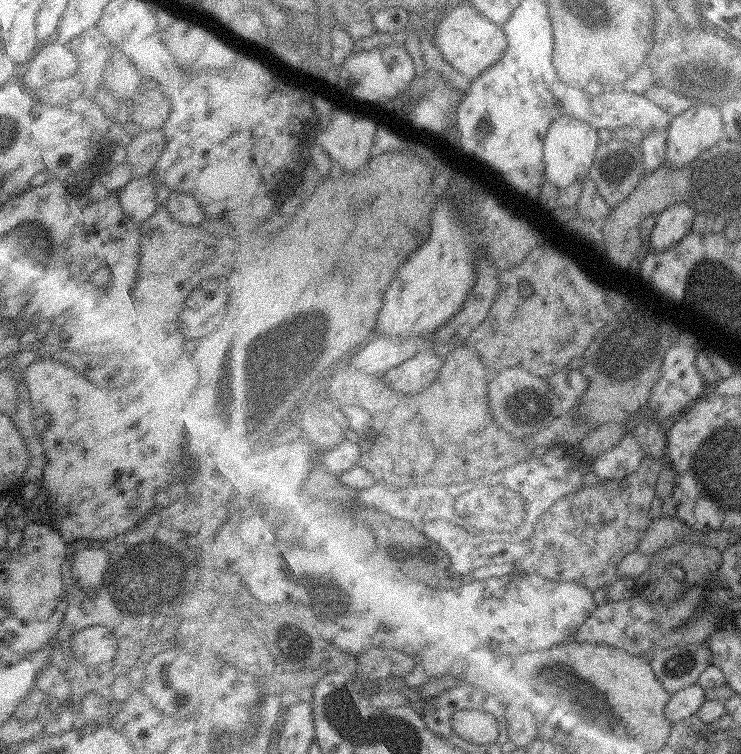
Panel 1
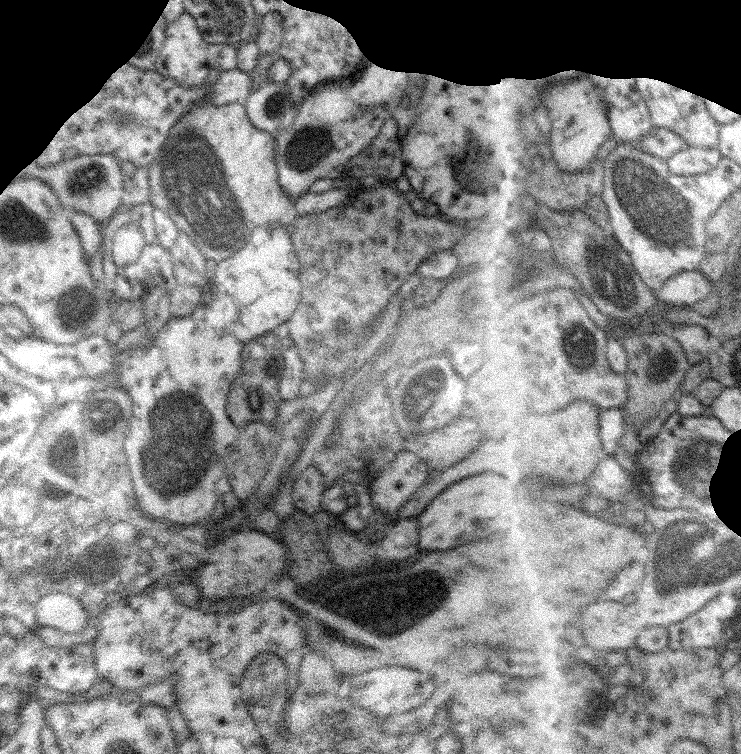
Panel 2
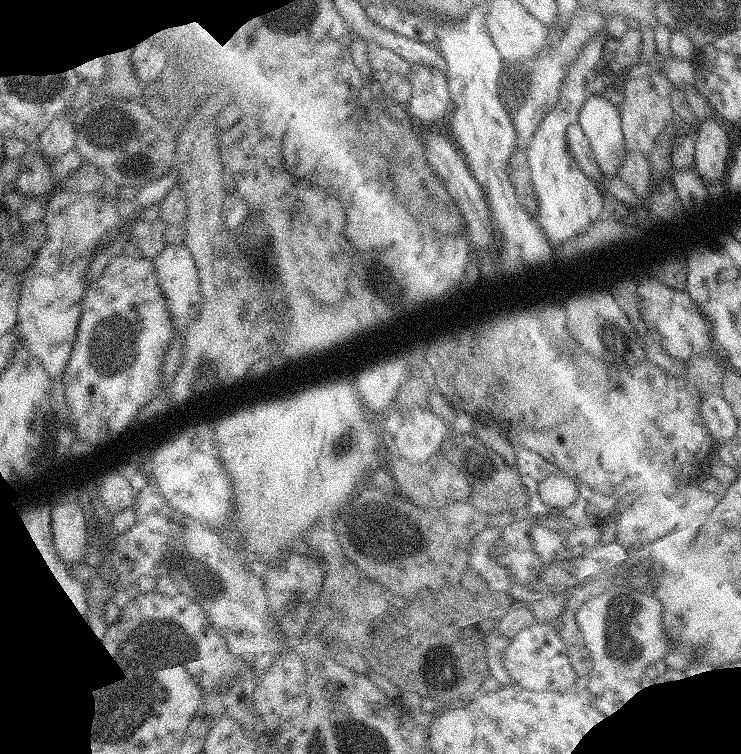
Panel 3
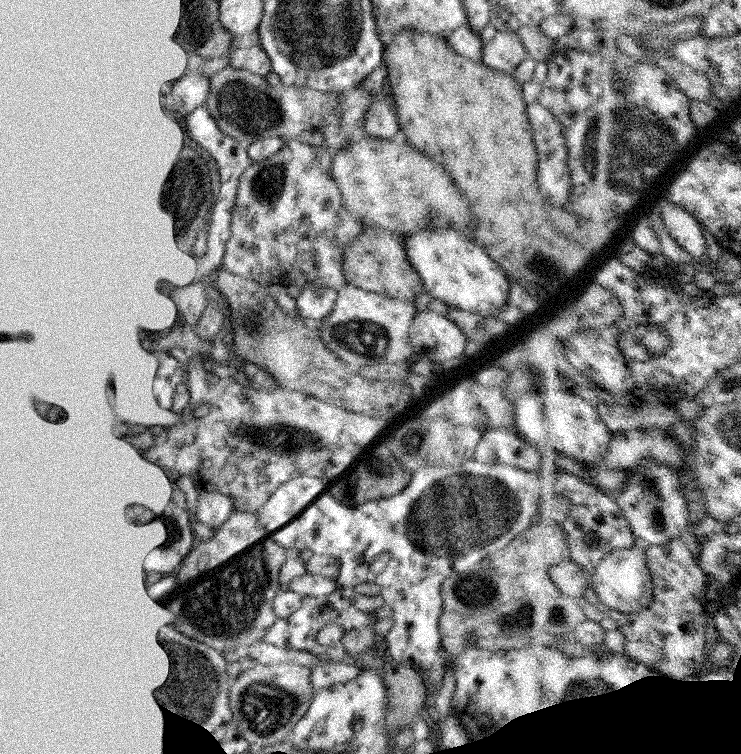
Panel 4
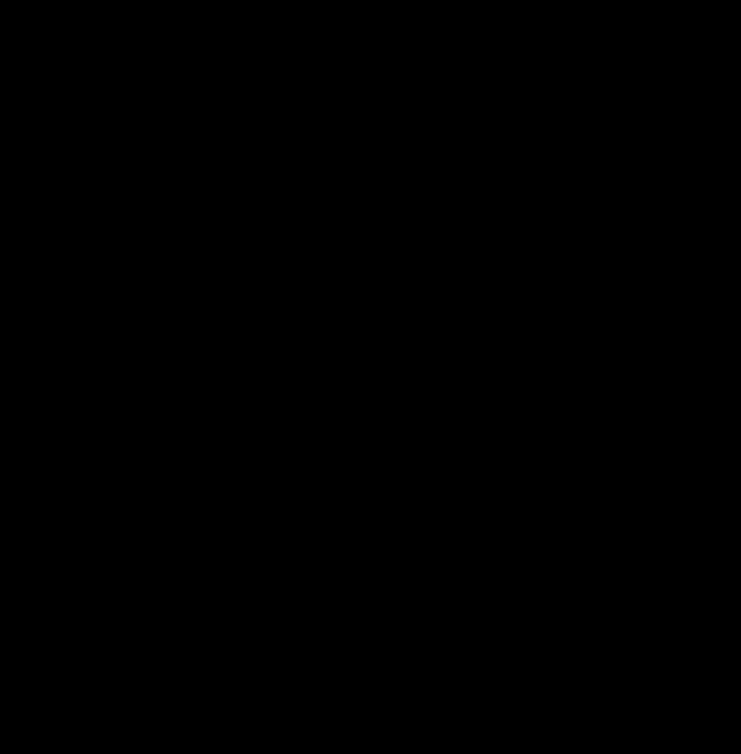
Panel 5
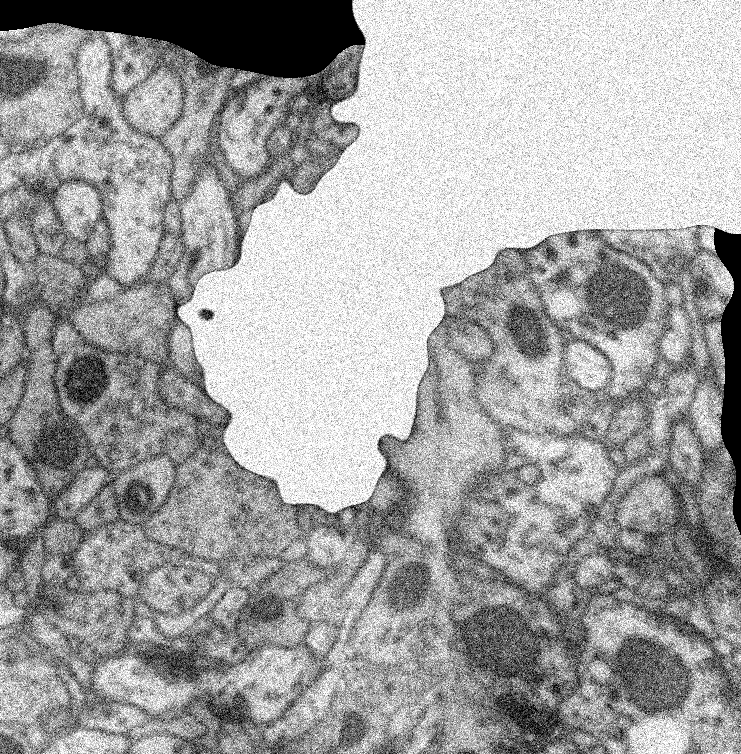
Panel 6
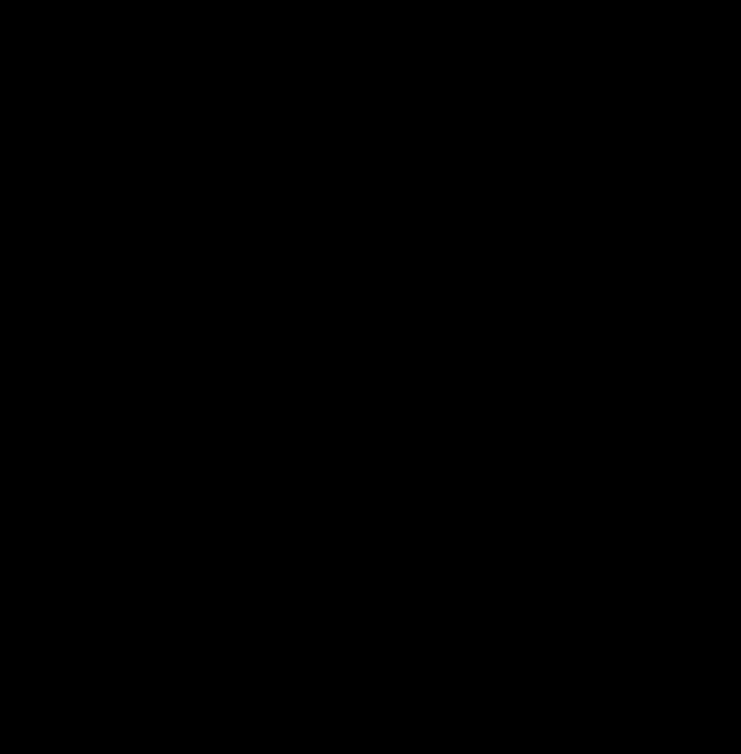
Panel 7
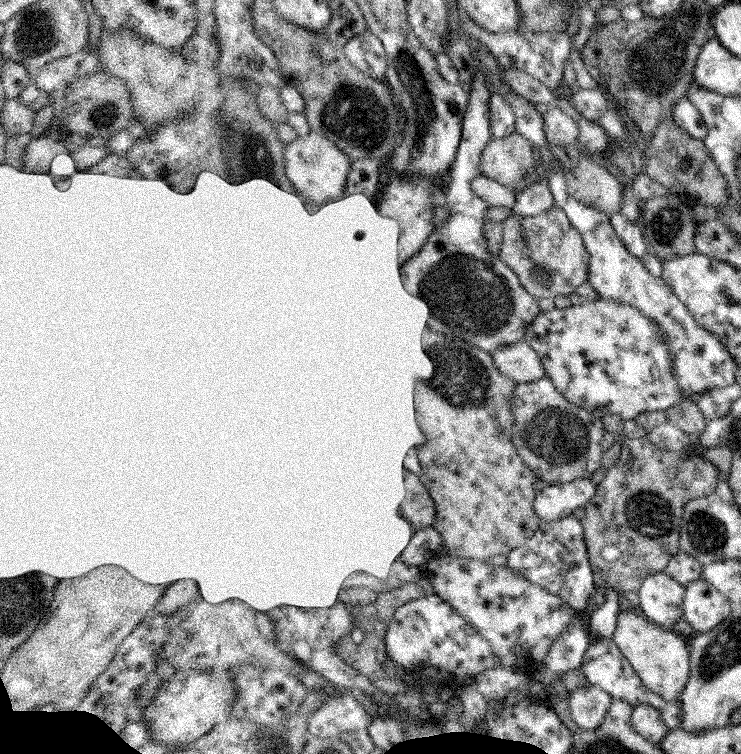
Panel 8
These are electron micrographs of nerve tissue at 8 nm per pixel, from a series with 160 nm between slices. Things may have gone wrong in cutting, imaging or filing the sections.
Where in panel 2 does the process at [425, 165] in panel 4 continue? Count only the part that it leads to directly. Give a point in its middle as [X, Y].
[563, 447]

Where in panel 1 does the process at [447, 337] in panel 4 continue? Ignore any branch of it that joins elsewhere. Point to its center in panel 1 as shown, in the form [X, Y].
[422, 370]

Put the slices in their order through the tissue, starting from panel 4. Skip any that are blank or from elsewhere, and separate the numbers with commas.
4, 2, 1, 6, 3, 8

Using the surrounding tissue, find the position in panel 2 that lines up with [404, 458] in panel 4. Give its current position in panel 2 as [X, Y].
[250, 415]

